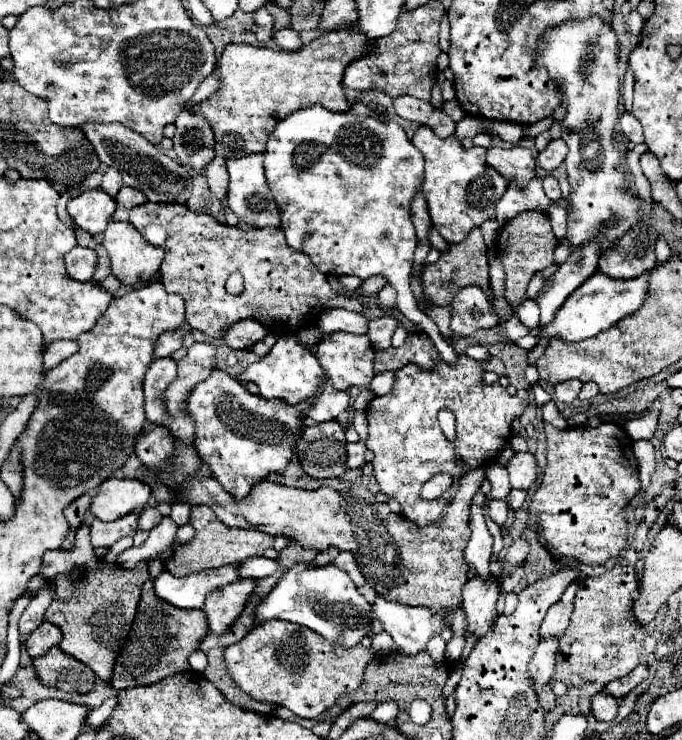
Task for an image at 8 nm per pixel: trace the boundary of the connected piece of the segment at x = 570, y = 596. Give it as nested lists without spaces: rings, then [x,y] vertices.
[[[572,582],[564,596],[560,598],[558,604],[554,604],[544,622],[542,622],[542,628],[540,628],[540,636],[542,638],[548,638],[548,636],[562,636],[564,630],[568,628],[568,622],[570,622],[570,616],[572,616],[572,610],[574,610],[574,598],[576,598],[576,592],[578,592],[580,584],[578,582]]]

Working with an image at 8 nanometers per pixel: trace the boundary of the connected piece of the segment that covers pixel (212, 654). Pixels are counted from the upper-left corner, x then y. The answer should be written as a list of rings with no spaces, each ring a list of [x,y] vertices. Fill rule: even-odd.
[[[212,648],[206,652],[208,656],[208,666],[204,670],[204,676],[236,706],[258,712],[258,714],[272,714],[276,710],[276,706],[270,706],[268,702],[262,704],[254,698],[250,698],[228,674],[226,670],[226,660],[224,660],[224,650],[222,648]]]

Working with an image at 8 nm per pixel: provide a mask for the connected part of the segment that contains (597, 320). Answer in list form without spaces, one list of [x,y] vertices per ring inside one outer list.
[[[602,272],[592,274],[578,290],[574,290],[574,294],[570,294],[564,306],[560,306],[554,320],[546,326],[540,326],[538,344],[542,344],[542,340],[546,340],[548,344],[552,338],[562,338],[562,342],[580,342],[596,336],[602,330],[608,330],[618,320],[626,318],[628,314],[634,314],[644,304],[648,292],[646,288],[648,288],[648,274],[632,280],[612,280]]]

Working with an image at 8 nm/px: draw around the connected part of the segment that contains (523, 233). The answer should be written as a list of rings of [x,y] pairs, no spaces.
[[[530,210],[530,212],[522,212],[518,214],[514,220],[506,222],[500,230],[502,240],[500,244],[496,244],[496,250],[500,254],[502,266],[504,266],[504,290],[506,290],[506,300],[510,306],[518,306],[520,300],[526,298],[526,286],[530,282],[530,278],[544,270],[546,266],[552,266],[554,262],[554,248],[558,244],[548,214],[540,212],[540,210]]]

